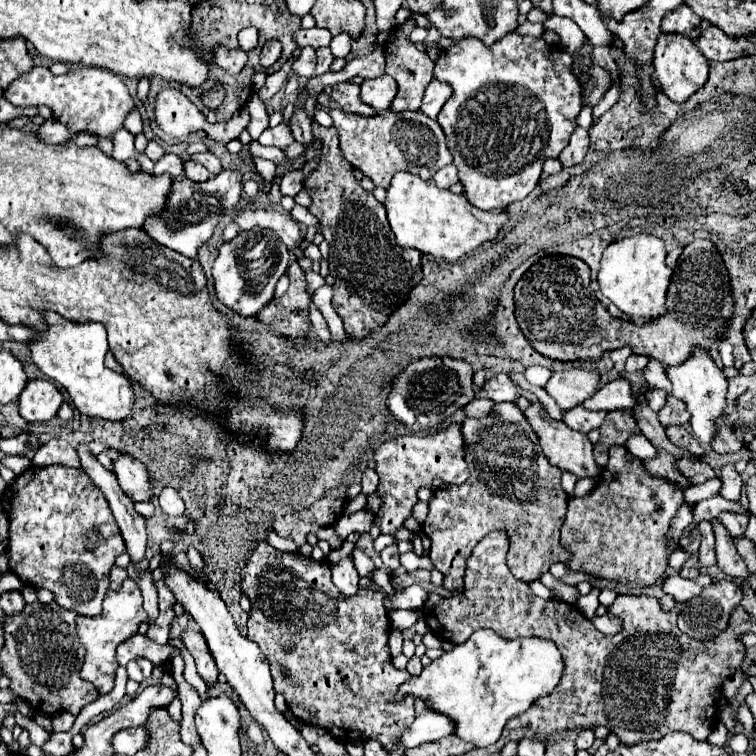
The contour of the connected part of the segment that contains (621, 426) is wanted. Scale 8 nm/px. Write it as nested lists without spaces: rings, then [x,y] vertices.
[[[624,410],[608,412],[604,424],[600,426],[600,440],[594,444],[594,460],[600,470],[608,464],[608,450],[612,446],[624,446],[626,440],[634,434],[640,434],[632,414]]]

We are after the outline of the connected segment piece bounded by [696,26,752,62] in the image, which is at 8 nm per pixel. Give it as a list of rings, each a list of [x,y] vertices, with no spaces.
[[[708,26],[696,42],[704,58],[710,62],[712,60],[724,62],[728,60],[726,54],[730,54],[730,60],[732,60],[732,52],[736,52],[736,58],[738,58],[740,50],[744,50],[746,44],[752,44],[752,40],[728,40],[728,36],[724,36],[724,32],[720,32],[720,28],[716,26]]]

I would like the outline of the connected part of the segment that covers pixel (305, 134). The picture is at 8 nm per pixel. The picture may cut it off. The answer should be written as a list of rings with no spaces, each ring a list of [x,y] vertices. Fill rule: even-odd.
[[[302,108],[294,110],[294,114],[292,114],[288,126],[290,126],[292,136],[294,136],[296,142],[300,142],[300,144],[304,144],[304,146],[310,146],[310,144],[312,144],[312,140],[314,140],[314,138],[312,138],[312,132],[310,132],[310,130],[312,130],[312,122],[306,118],[306,114],[304,114]]]

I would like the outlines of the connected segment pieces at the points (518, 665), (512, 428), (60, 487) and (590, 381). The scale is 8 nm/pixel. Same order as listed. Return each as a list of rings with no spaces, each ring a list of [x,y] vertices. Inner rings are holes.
[[[480,630],[464,644],[454,646],[452,652],[444,652],[438,660],[432,660],[422,674],[404,682],[394,700],[400,702],[412,696],[424,704],[428,702],[432,712],[440,712],[454,722],[454,734],[458,738],[484,748],[500,738],[510,718],[522,714],[540,696],[548,696],[556,688],[562,666],[562,656],[550,640],[504,640],[492,630]]]
[[[500,402],[492,406],[492,414],[504,424],[488,424],[488,416],[484,418],[466,418],[462,424],[462,434],[466,440],[466,462],[470,468],[470,478],[462,486],[444,486],[438,488],[428,502],[428,518],[422,522],[422,532],[430,538],[430,560],[434,568],[444,574],[444,588],[450,592],[460,592],[464,586],[464,564],[466,558],[472,554],[472,548],[490,532],[490,530],[505,530],[509,534],[510,549],[507,554],[506,564],[514,578],[532,582],[538,580],[554,562],[568,560],[564,548],[560,548],[560,529],[568,496],[560,486],[562,472],[548,464],[548,458],[540,452],[536,444],[536,434],[528,428],[524,414],[512,402]]]
[[[62,464],[46,468],[32,466],[6,488],[2,508],[10,520],[10,542],[6,550],[10,570],[28,586],[48,588],[58,606],[76,610],[82,616],[98,616],[102,612],[102,598],[108,592],[108,574],[116,556],[124,552],[124,540],[116,528],[106,496],[92,484],[92,480],[88,480],[88,474],[80,468],[68,468]]]
[[[582,368],[554,372],[544,390],[556,400],[562,412],[568,412],[580,406],[586,398],[594,396],[598,390],[598,374]]]

